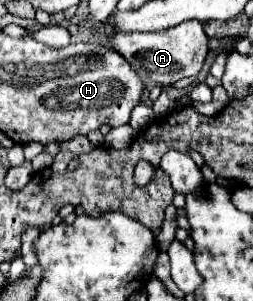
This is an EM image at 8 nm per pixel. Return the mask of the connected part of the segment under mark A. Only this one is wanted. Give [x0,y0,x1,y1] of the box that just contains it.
[107,20,209,86]

